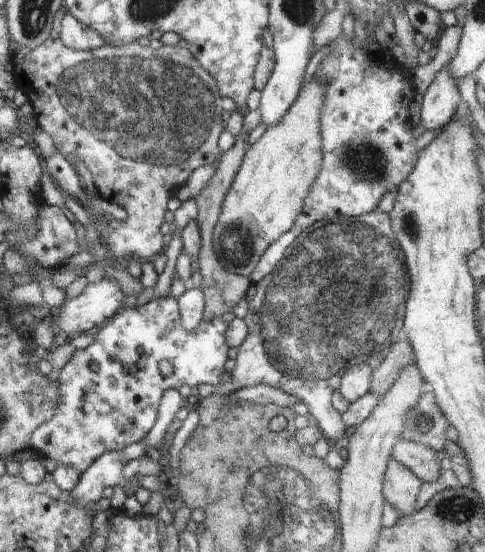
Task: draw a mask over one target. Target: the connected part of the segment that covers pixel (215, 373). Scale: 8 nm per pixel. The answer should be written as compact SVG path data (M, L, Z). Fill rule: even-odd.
M170 292L164 297L156 297L142 306L136 306L134 310L124 307L95 332L96 342L84 350L76 350L74 360L62 370L57 380L62 388L58 414L54 414L50 422L42 424L34 432L32 449L44 459L56 460L58 466L74 466L84 474L104 454L122 451L130 444L143 440L156 422L160 398L168 388L179 390L184 385L198 387L200 384L219 384L220 376L225 372L224 364L229 359L228 351L231 349L226 343L225 333L234 318L233 310L224 312L214 320L206 320L206 316L203 316L196 330L186 330L177 299ZM162 360L172 364L174 372L170 376L160 374L158 363ZM127 362L132 362L134 372L126 372Z

